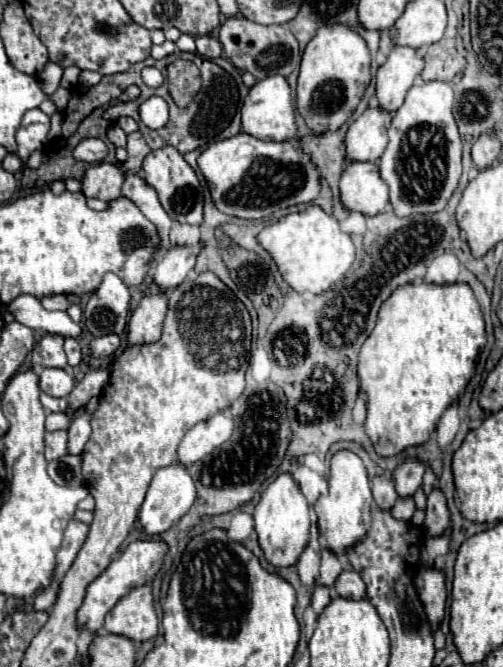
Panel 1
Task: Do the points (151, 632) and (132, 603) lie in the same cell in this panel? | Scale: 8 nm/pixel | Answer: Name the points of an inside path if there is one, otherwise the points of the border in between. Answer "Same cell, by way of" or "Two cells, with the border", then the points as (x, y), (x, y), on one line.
Same cell, by way of (153, 620)

